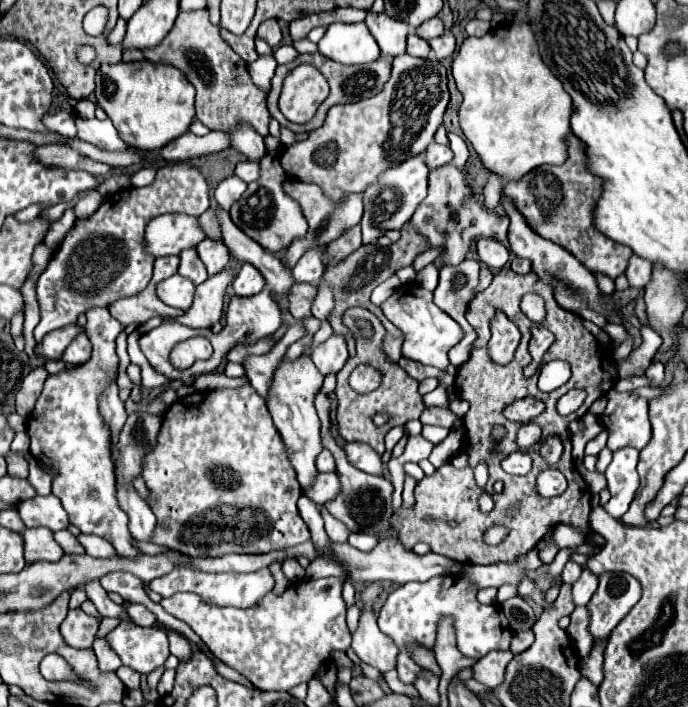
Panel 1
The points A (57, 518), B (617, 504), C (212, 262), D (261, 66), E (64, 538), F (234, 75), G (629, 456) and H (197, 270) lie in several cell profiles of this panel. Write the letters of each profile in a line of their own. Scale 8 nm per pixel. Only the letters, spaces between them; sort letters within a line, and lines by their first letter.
A
B G
C
D
E
F
H

